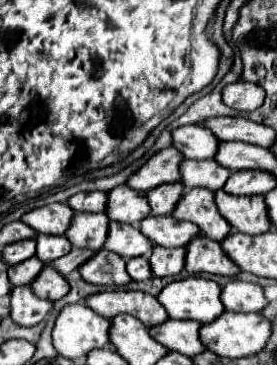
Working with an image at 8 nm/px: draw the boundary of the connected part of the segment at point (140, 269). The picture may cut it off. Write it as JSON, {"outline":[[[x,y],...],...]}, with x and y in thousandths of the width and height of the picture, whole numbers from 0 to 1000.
{"outline":[[[527,704],[469,710],[462,726],[455,726],[455,742],[484,770],[527,770],[527,764],[549,759],[549,737],[542,737],[542,721],[534,721]]]}

